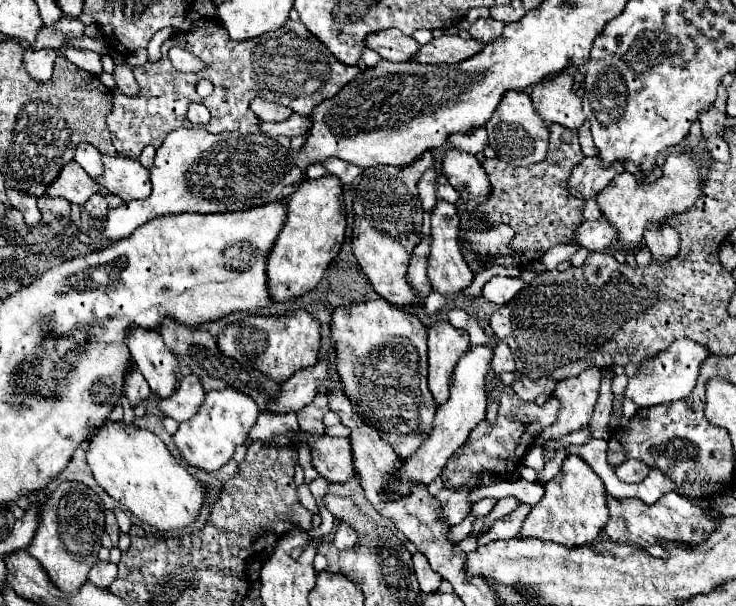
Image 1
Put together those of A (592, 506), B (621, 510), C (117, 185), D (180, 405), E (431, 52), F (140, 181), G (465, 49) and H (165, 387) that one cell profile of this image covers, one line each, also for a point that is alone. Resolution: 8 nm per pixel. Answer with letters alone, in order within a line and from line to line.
A
B
C F
D
E G
H

